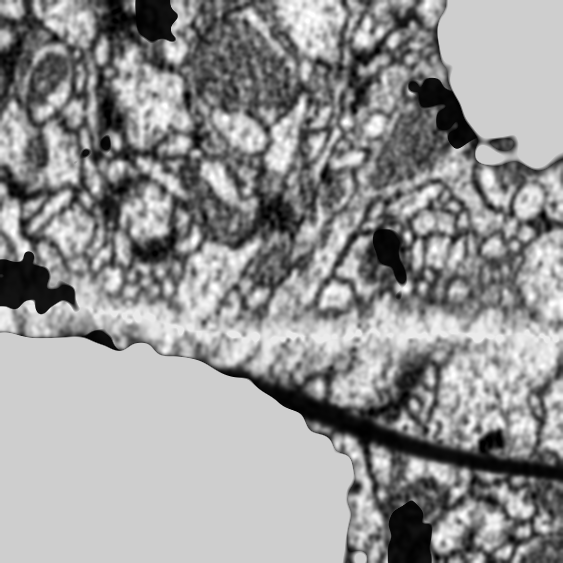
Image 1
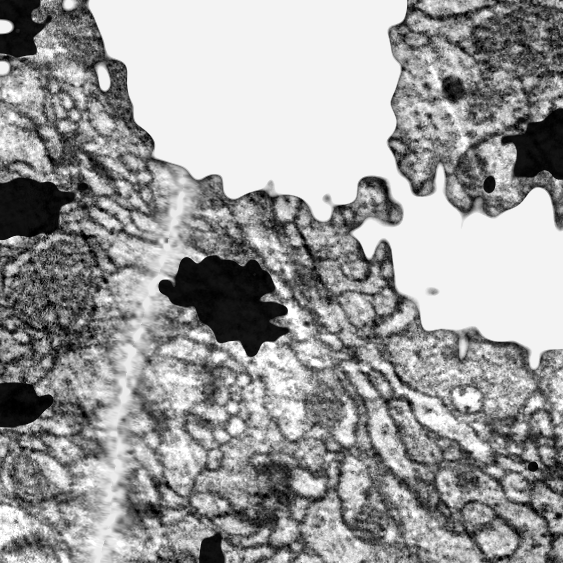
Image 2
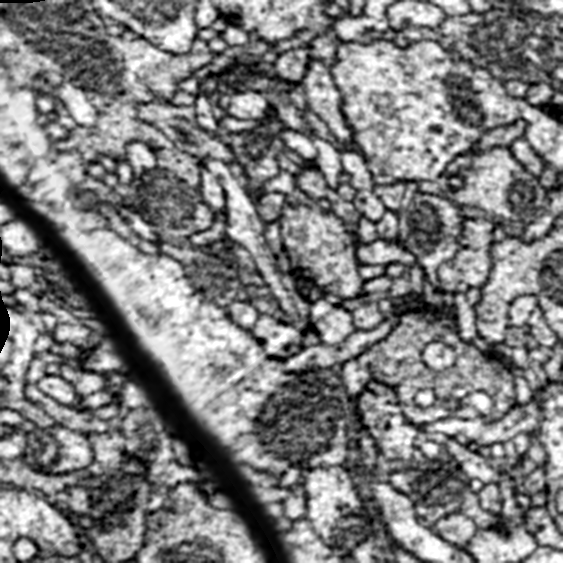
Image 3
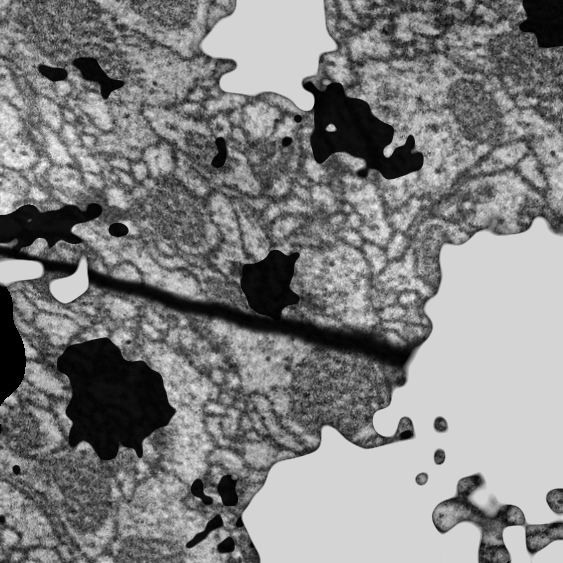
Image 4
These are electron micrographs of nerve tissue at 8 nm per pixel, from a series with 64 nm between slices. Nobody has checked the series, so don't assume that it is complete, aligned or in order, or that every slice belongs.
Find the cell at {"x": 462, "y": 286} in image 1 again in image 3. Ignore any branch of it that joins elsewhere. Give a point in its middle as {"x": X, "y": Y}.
{"x": 291, "y": 65}

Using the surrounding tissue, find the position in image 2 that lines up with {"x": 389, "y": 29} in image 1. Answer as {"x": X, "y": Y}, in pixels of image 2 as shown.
{"x": 38, "y": 135}

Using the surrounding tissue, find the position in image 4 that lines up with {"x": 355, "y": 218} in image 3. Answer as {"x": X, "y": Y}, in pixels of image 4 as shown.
{"x": 364, "y": 247}

